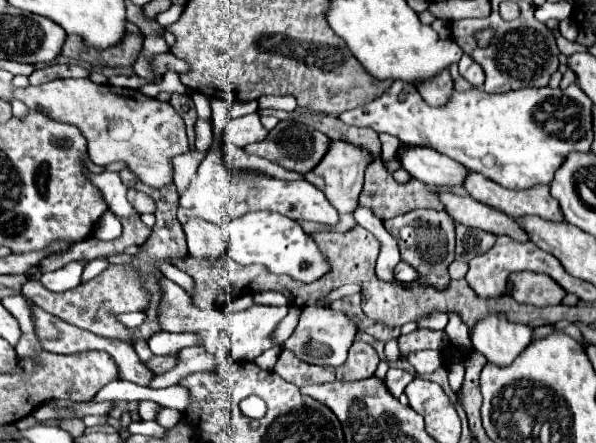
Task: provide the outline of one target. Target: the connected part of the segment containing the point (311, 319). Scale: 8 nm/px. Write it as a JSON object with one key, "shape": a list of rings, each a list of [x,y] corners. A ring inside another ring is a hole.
{"shape":[[[305,307],[299,325],[295,327],[293,335],[285,341],[283,347],[295,351],[295,355],[305,363],[337,367],[345,363],[347,351],[353,345],[355,335],[357,335],[357,323],[345,311],[333,307]]]}

